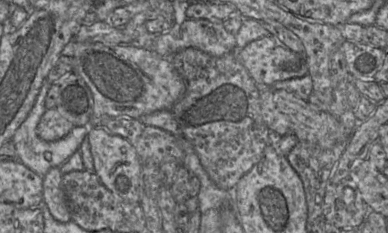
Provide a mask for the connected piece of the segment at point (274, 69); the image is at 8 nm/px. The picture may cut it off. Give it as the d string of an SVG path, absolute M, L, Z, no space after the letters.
M272 35L251 41L240 50L236 46L233 52L260 87L308 74L305 56L291 51Z

